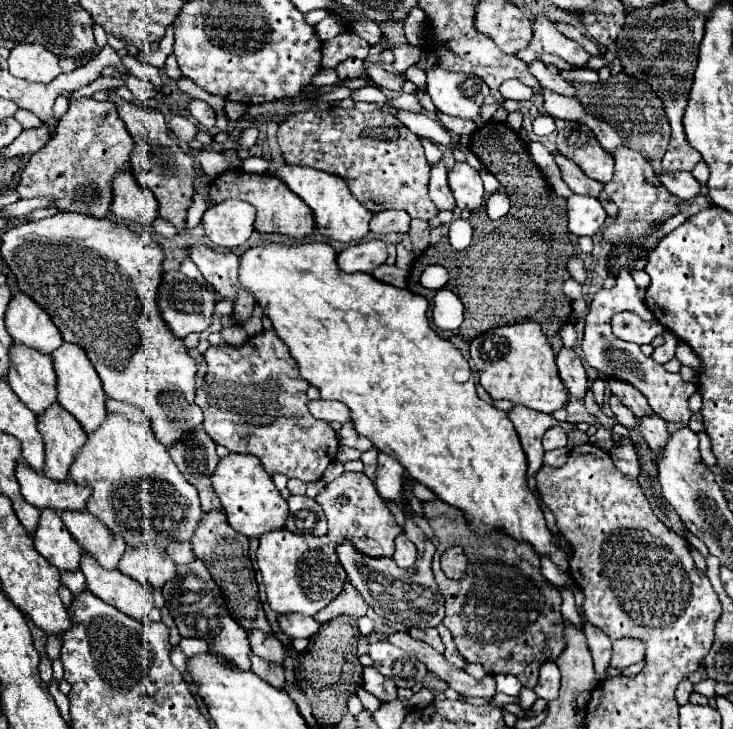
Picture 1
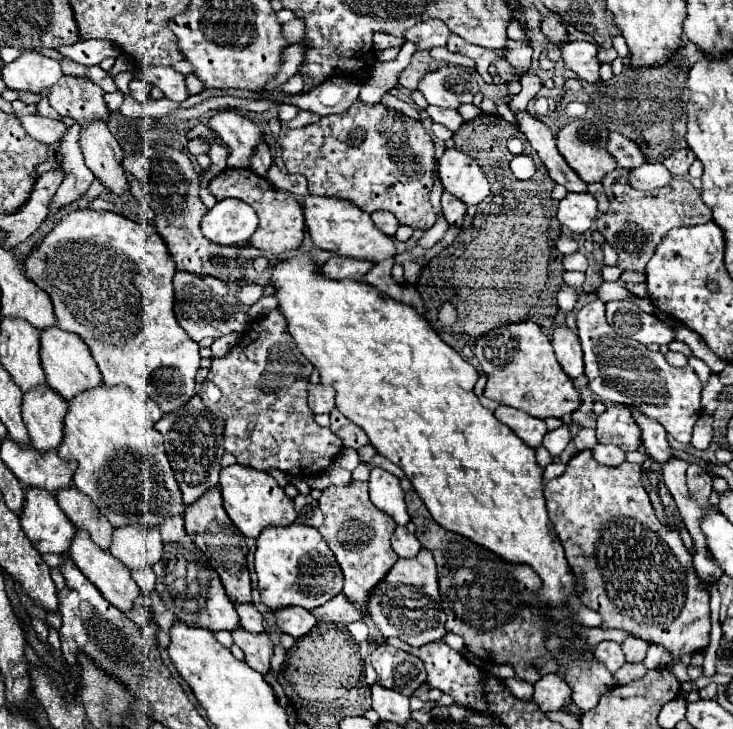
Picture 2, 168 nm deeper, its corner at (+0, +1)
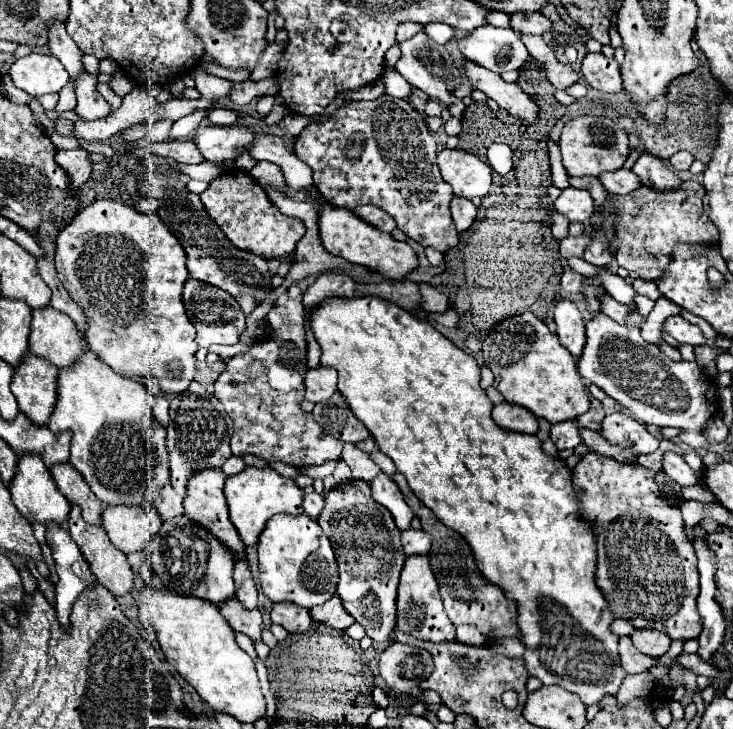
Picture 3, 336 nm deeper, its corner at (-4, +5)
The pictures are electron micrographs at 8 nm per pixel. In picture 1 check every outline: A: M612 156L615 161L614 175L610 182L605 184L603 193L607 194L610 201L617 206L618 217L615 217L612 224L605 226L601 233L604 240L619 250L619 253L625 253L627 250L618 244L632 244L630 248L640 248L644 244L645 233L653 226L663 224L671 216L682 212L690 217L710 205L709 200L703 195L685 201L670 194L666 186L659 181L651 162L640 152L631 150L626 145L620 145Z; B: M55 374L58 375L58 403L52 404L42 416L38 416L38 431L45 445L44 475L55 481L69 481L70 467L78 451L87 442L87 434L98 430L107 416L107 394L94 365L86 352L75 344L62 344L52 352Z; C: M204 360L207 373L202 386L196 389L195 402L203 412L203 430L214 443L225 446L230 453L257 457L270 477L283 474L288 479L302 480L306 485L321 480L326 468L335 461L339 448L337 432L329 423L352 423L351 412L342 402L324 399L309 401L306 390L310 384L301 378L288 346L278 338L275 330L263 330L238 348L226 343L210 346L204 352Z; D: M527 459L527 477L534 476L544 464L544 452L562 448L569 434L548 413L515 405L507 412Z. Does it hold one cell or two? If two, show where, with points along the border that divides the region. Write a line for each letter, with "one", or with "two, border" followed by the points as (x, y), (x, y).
A: one
B: two, border (56, 403), (64, 408), (81, 425), (86, 434)
C: two, border (309, 401), (307, 403), (308, 410), (316, 418), (329, 422)
D: two, border (555, 425), (552, 425), (542, 436), (542, 447), (545, 450)

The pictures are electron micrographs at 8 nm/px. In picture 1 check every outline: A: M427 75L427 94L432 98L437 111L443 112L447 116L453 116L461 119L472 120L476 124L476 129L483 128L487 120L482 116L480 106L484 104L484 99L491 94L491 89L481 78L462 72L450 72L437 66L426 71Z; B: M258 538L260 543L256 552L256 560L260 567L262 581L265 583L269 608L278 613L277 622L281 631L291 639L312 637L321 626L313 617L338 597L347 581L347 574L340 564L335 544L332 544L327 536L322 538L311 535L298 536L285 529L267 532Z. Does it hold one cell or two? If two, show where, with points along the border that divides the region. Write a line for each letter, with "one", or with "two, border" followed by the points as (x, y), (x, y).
A: one
B: two, border (278, 615), (298, 612), (312, 617)

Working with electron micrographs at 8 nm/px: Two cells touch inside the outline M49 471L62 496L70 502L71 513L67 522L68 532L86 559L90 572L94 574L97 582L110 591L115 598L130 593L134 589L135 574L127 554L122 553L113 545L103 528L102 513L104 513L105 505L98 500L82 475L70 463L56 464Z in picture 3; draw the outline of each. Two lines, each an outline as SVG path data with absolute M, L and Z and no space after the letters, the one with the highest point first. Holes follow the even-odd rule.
M70 463L56 464L49 471L70 506L81 509L83 520L90 525L103 526L102 513L105 505L94 495L82 475Z
M71 506L71 513L68 517L67 528L72 541L78 545L80 552L86 559L90 572L94 574L99 584L102 584L112 595L121 597L134 589L135 574L128 561L127 554L122 553L107 537L103 526L90 525L83 520L81 509Z

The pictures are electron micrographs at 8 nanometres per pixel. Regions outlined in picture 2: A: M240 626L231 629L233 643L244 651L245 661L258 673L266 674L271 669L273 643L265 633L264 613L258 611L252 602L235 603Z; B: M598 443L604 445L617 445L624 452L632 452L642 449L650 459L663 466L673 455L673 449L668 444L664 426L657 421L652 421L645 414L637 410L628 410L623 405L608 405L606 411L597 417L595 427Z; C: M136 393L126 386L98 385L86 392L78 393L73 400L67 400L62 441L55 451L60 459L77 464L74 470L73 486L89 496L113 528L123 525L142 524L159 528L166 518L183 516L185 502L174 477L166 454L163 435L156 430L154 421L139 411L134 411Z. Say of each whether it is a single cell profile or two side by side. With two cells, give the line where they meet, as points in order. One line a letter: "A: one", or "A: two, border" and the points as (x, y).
A: two, border (240, 627), (250, 632), (264, 632)
B: two, border (631, 410), (631, 415), (640, 429), (642, 448)
C: one

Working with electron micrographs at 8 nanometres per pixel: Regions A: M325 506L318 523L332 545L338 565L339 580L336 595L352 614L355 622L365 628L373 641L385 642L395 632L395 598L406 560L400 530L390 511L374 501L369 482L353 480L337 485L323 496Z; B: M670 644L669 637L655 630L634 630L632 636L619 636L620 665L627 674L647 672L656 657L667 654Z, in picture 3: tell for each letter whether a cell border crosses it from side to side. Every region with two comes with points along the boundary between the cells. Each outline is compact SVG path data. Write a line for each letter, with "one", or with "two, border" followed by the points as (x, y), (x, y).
A: one
B: two, border (631, 636), (632, 644), (640, 652), (654, 658)

